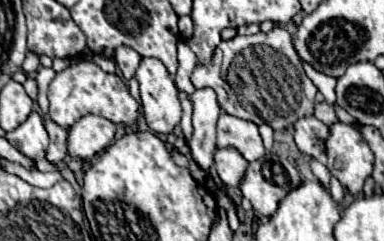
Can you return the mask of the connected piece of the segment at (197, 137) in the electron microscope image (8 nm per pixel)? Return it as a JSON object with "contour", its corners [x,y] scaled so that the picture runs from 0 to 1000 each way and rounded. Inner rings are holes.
{"contour":[[[552,369],[505,378],[495,402],[505,419],[505,560],[495,593],[500,660],[516,676],[526,710],[547,710],[563,635],[563,494],[573,485],[573,444]]]}

